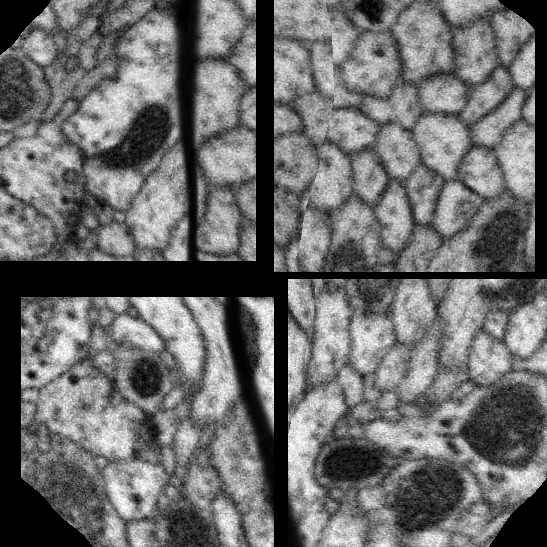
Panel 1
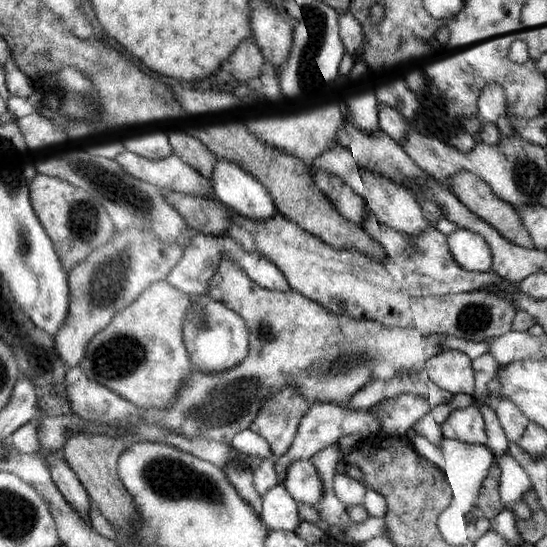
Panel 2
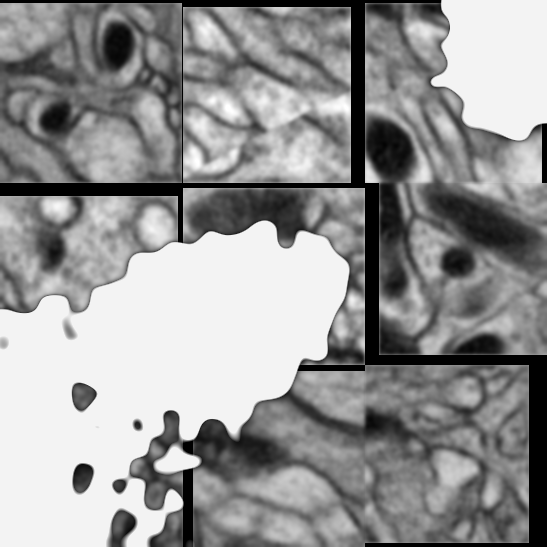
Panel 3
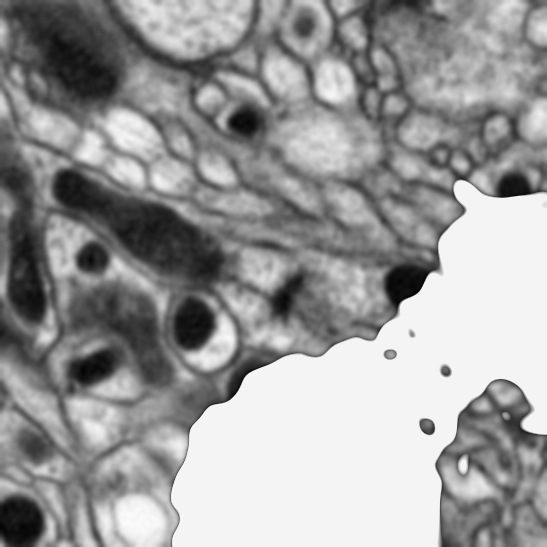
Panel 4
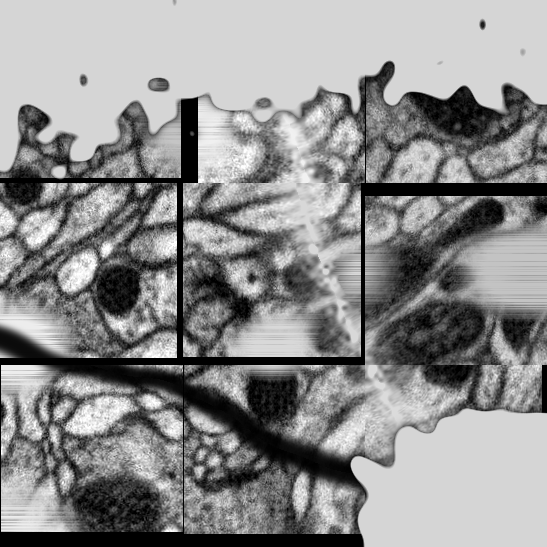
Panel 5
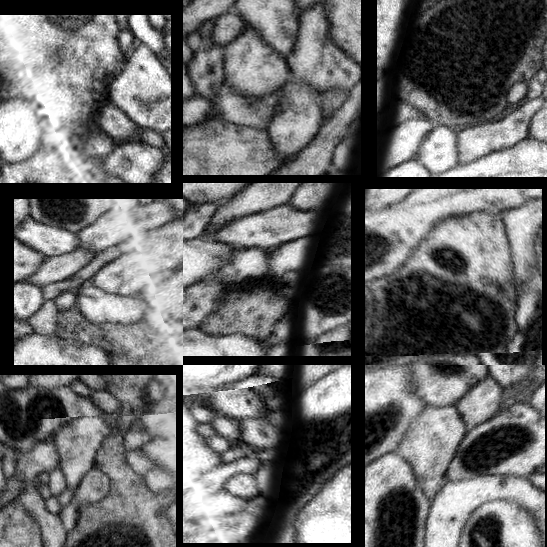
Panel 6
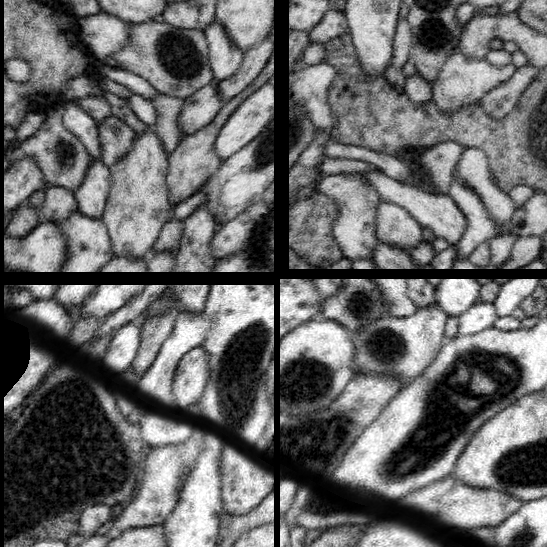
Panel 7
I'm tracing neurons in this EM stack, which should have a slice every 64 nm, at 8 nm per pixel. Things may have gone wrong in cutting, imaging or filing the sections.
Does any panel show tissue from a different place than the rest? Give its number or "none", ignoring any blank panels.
1

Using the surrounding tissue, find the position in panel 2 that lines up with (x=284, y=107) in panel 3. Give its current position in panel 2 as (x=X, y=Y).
(x=317, y=265)

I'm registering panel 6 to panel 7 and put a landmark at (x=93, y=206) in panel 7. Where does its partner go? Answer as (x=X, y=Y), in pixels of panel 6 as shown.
(x=207, y=109)

